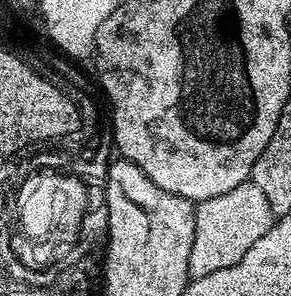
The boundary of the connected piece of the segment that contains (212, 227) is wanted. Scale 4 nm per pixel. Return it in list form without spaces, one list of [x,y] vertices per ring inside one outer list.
[[[254,183],[234,186],[234,190],[226,190],[226,194],[218,194],[218,198],[201,200],[195,205],[196,221],[194,222],[194,246],[190,246],[189,277],[195,278],[214,274],[214,270],[226,270],[226,266],[234,266],[270,230],[274,217],[270,210],[270,202],[266,202],[266,194],[258,190]]]

